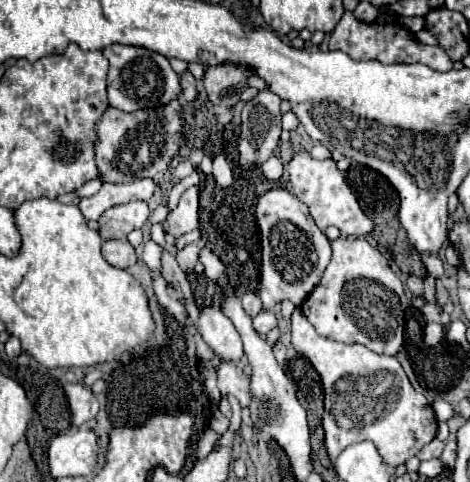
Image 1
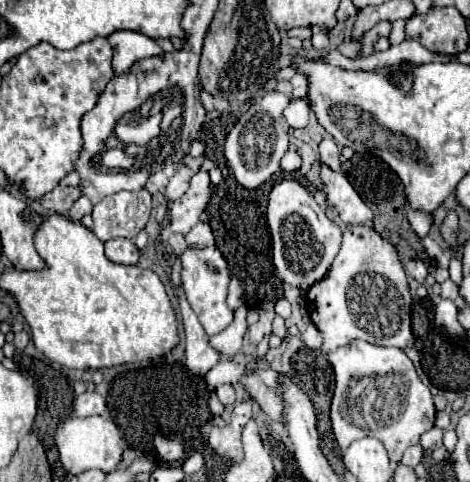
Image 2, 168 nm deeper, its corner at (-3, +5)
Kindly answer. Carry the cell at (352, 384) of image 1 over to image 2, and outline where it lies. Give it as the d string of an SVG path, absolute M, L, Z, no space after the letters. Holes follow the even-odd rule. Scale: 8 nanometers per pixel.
M357 339L329 353L327 361L333 365L333 373L335 373L335 391L333 391L333 401L331 401L331 425L333 425L333 433L341 451L345 451L355 439L377 437L385 445L391 463L397 465L403 451L409 449L411 445L417 445L421 435L435 425L433 395L430 389L421 383L411 359L401 349L379 347L379 345L371 345L367 341Z

